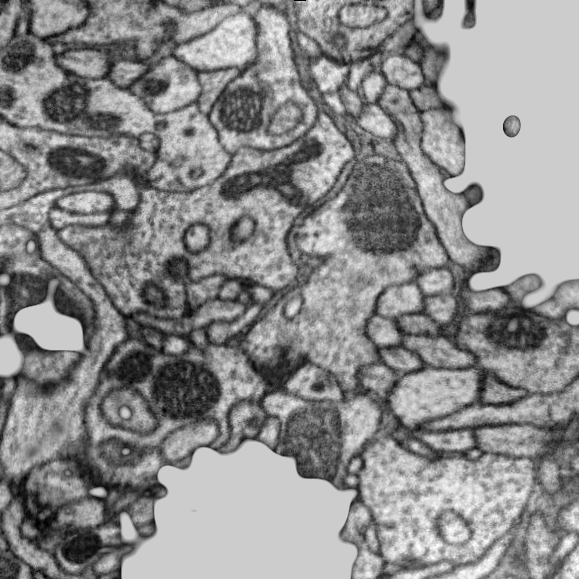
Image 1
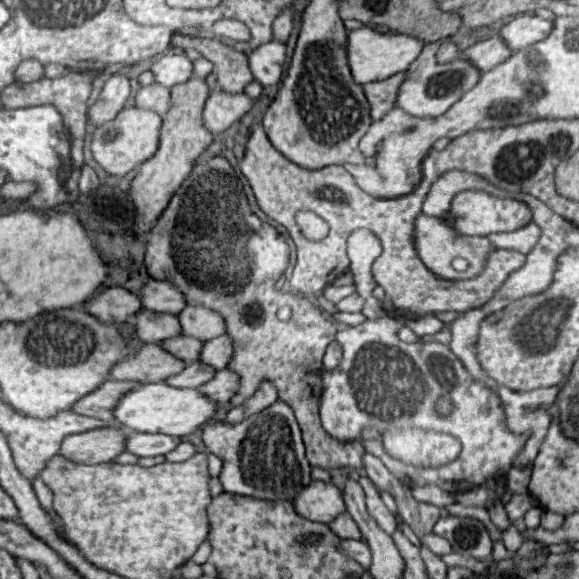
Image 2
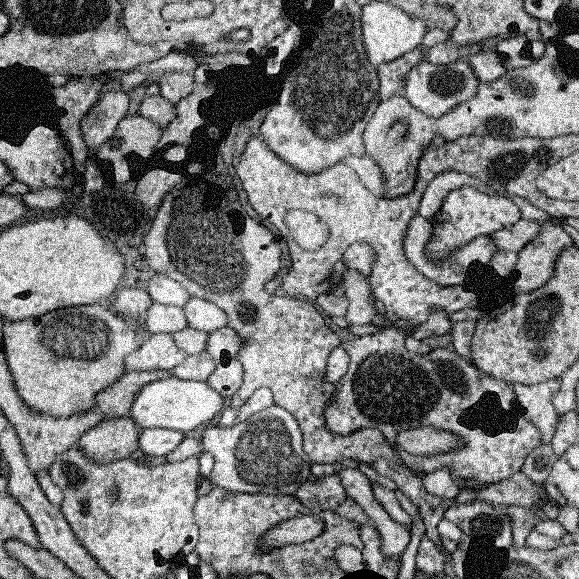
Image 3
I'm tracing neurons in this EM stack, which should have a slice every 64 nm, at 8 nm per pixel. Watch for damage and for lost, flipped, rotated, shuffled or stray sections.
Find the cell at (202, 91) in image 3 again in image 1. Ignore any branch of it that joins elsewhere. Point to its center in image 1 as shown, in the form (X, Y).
(453, 218)

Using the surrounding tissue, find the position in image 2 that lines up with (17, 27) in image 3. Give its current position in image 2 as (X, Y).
(21, 19)

